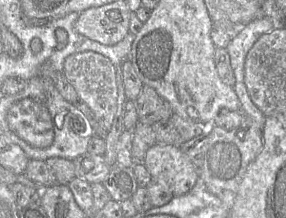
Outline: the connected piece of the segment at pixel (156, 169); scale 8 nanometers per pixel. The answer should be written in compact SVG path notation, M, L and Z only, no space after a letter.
M156 143L147 150L143 163L152 180L165 185L173 196L188 193L199 177L198 169L178 146Z

